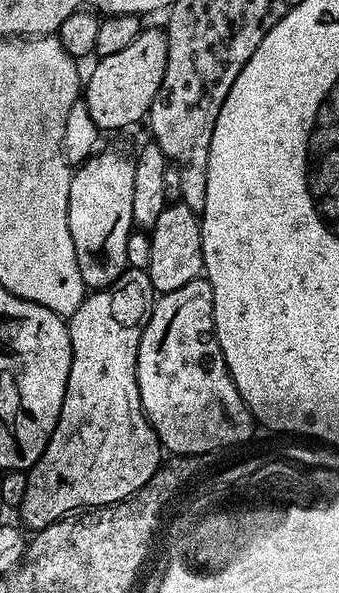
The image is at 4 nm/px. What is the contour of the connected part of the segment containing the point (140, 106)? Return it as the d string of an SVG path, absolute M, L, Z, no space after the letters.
M146 26L127 49L119 49L119 53L100 56L83 83L83 102L87 105L87 113L91 113L91 121L95 121L98 132L121 131L124 127L133 127L148 116L151 105L155 101L155 93L159 93L159 85L163 81L163 73L167 69L167 49L169 37L164 30Z

